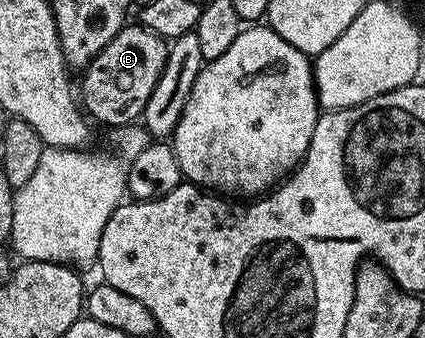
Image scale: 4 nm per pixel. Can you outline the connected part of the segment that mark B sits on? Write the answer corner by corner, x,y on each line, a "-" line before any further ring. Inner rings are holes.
124,24
119,33
113,35
113,39
109,39
109,43
105,43
105,47
101,47
97,56
82,70
82,108
108,127
138,122
143,116
145,103
149,103
149,95
153,95
153,87
157,87
157,79
161,79
168,48
164,38
158,37
145,26

